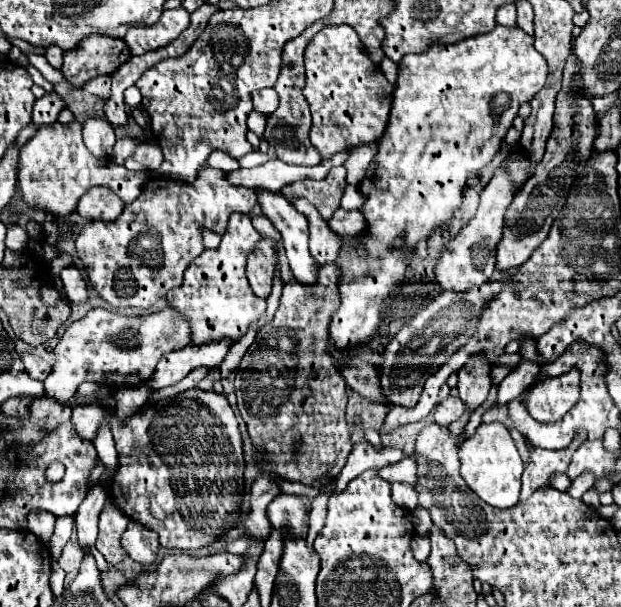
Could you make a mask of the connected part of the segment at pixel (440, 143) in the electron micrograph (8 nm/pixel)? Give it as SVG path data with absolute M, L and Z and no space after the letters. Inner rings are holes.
M499 24L489 34L465 38L465 42L457 44L437 44L425 54L409 54L399 62L389 122L383 136L377 140L377 154L369 164L367 176L359 184L365 198L359 212L365 216L367 226L363 234L349 238L337 256L341 272L337 290L341 304L329 322L329 338L335 342L335 352L353 350L357 344L365 344L375 336L385 300L397 286L401 286L417 244L429 240L437 228L451 220L453 212L463 202L467 180L485 168L501 150L503 138L511 128L519 106L529 102L537 90L541 90L545 78L547 62L533 48L533 38L521 28L509 30ZM397 240L401 240L399 248L393 246ZM357 244L369 252L367 258L357 254Z

